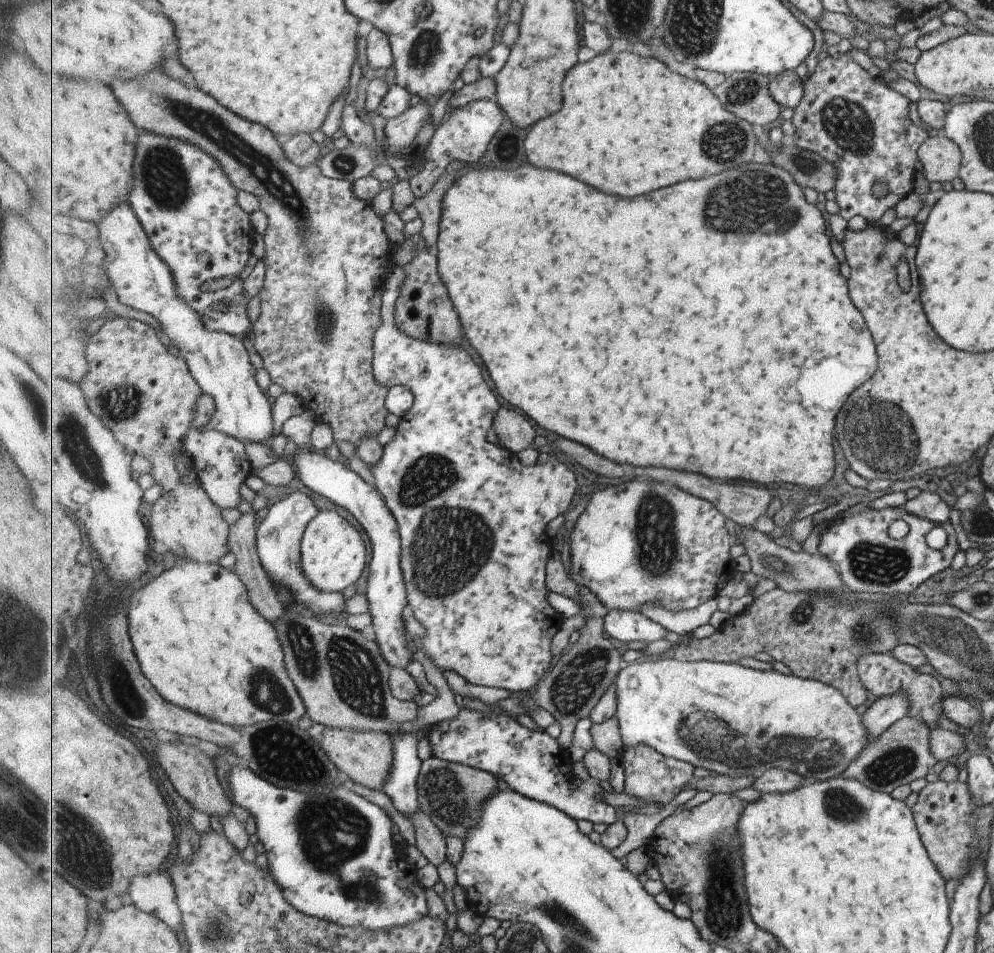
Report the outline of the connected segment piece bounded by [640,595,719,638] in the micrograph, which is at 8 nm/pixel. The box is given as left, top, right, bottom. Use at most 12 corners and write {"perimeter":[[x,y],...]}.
{"perimeter":[[719,595],[672,612],[660,602],[640,613],[683,638],[709,624]]}

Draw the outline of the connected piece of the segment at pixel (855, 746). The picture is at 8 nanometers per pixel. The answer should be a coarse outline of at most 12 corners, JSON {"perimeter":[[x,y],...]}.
{"perimeter":[[650,657],[626,747],[720,775],[839,774],[867,740],[821,681]]}

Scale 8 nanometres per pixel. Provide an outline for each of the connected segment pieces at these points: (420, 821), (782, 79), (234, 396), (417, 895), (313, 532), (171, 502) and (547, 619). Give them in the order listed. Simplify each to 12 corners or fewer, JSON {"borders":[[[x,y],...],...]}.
{"borders":[[[420,810],[412,820],[417,846],[438,866],[447,858],[444,831]],[[788,71],[769,89],[784,109],[804,100],[806,80]],[[130,200],[95,227],[122,304],[151,314],[217,400],[212,426],[276,436],[244,340],[178,296]],[[236,760],[269,870],[298,910],[373,931],[431,913],[394,822],[347,787]],[[320,510],[301,551],[326,592],[344,592],[368,568],[362,532]],[[204,486],[152,507],[161,550],[197,563],[232,553],[231,524]],[[399,327],[377,379],[413,410],[370,470],[423,649],[533,691],[566,620],[548,524],[578,476],[486,438],[466,348]]]}

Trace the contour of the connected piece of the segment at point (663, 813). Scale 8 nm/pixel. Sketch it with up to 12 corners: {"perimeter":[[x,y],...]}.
{"perimeter":[[697,787],[682,790],[653,815],[630,812],[624,819],[630,834],[611,850],[622,858],[644,847],[657,826],[693,798]]}

